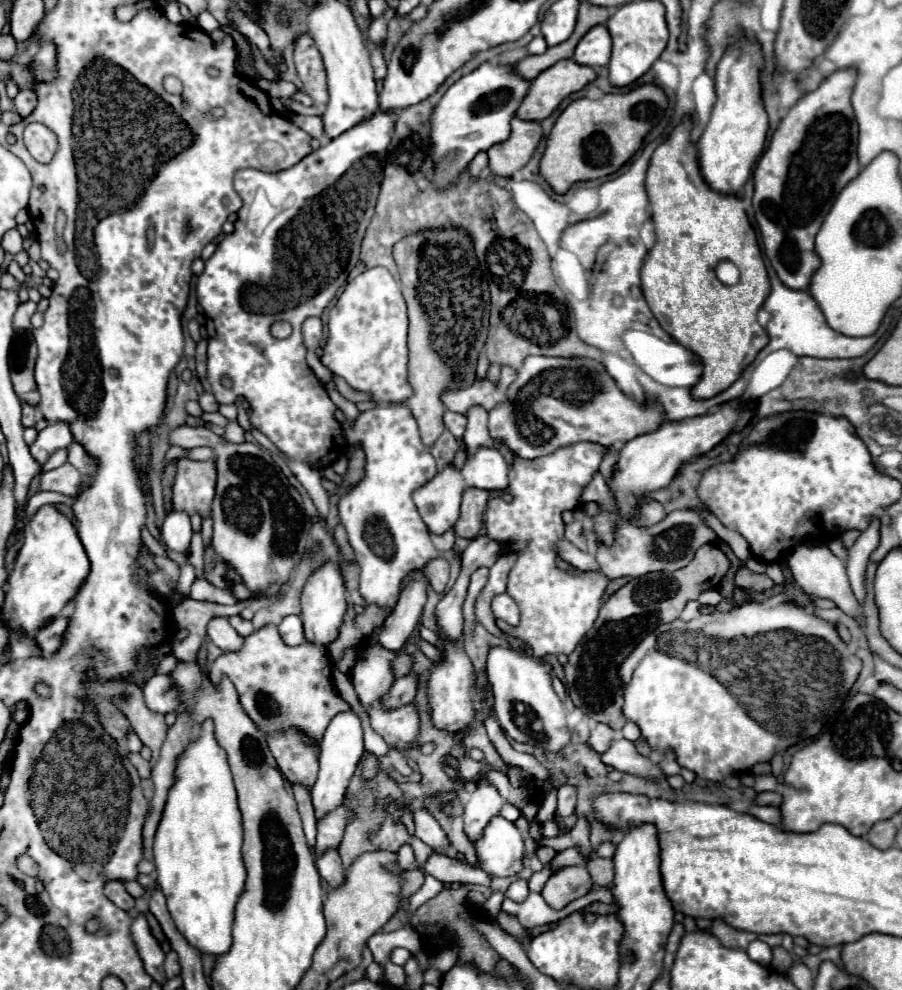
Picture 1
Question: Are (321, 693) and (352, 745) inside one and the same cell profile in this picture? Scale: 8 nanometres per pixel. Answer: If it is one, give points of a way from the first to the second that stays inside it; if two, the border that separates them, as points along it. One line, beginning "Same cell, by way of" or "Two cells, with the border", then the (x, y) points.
Two cells, with the border (319, 744), (330, 721), (338, 713), (351, 710)

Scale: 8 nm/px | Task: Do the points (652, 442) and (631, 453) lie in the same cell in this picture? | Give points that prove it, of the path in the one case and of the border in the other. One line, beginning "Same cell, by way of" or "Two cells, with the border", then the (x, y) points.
Same cell, by way of (641, 443)

